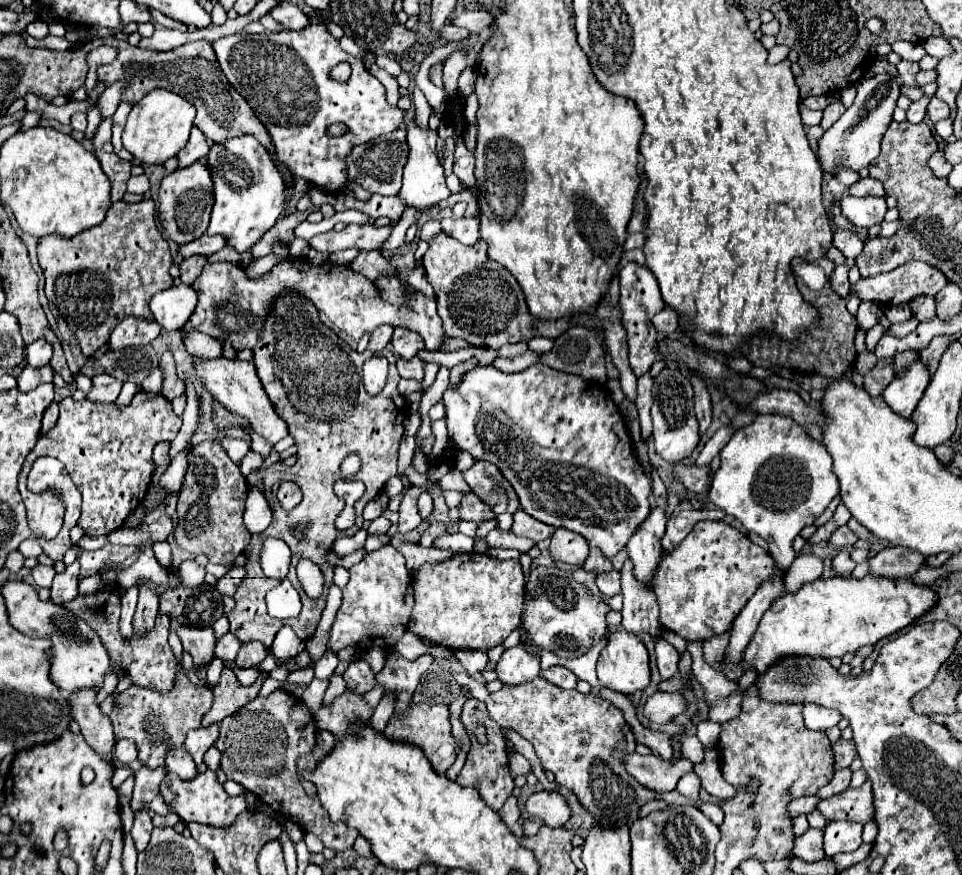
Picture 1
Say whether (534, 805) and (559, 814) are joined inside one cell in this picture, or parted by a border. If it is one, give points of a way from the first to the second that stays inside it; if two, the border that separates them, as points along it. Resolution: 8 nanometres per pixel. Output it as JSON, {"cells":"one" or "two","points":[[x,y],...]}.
{"cells":"one","points":[[547,811]]}

